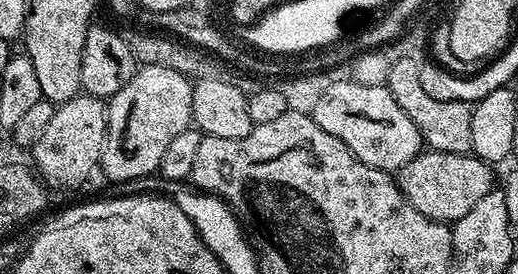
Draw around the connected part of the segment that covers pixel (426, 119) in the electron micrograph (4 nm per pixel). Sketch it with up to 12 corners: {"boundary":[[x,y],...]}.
{"boundary":[[409,57],[389,64],[391,97],[430,151],[468,155],[472,106],[438,101]]}

